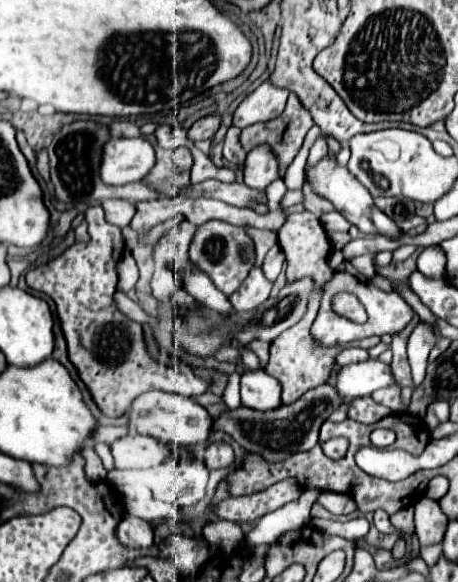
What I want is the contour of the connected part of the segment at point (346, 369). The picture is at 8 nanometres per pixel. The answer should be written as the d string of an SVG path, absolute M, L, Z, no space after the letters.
M369 360L369 362L359 362L353 366L343 366L339 372L339 382L337 390L343 396L345 404L339 406L329 420L331 422L341 422L347 418L347 402L351 402L357 396L369 396L373 390L379 388L389 388L389 386L399 386L395 380L391 366L381 362L381 360Z

